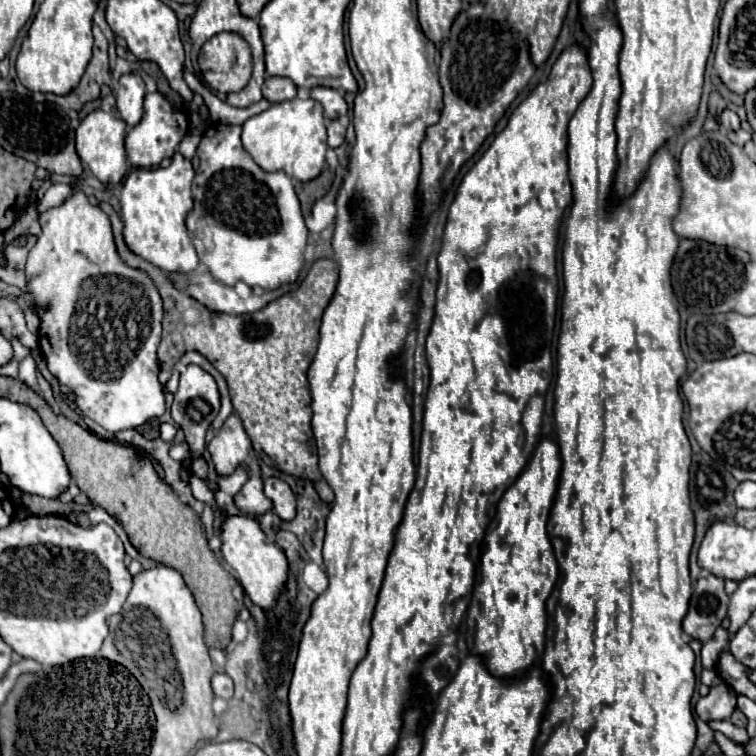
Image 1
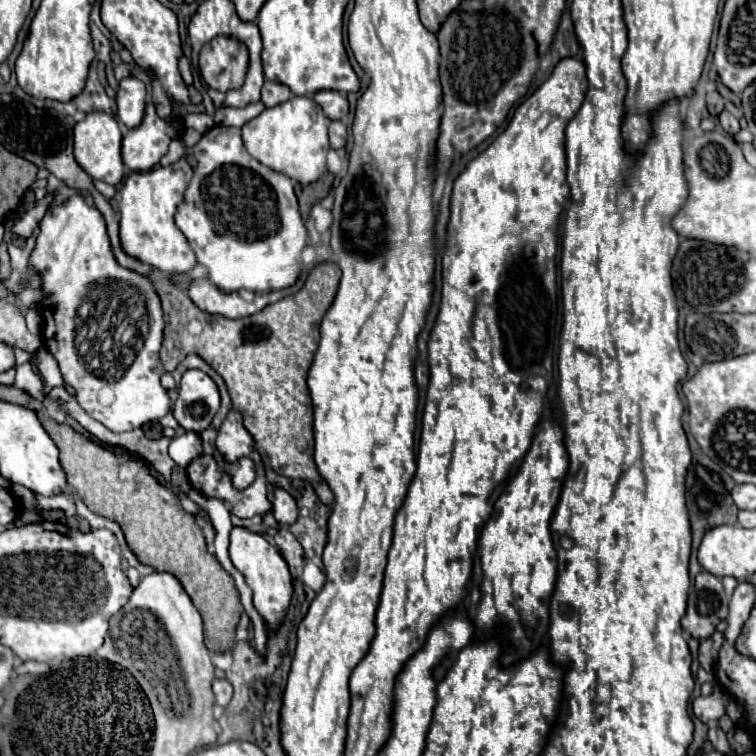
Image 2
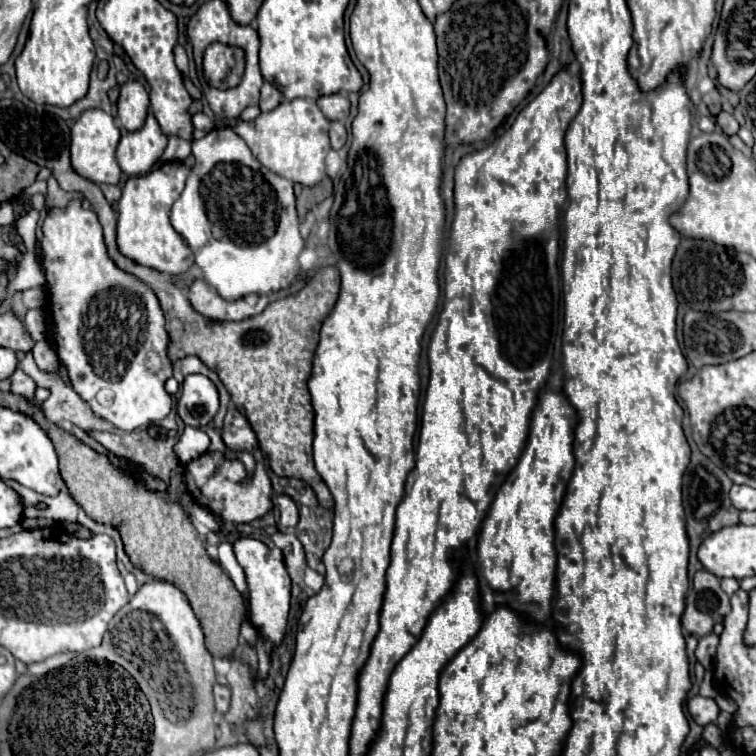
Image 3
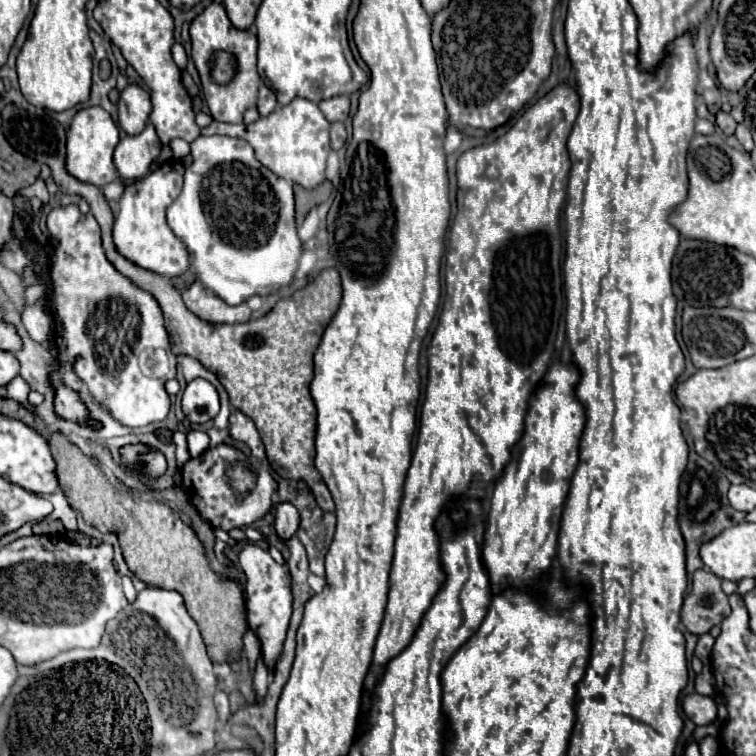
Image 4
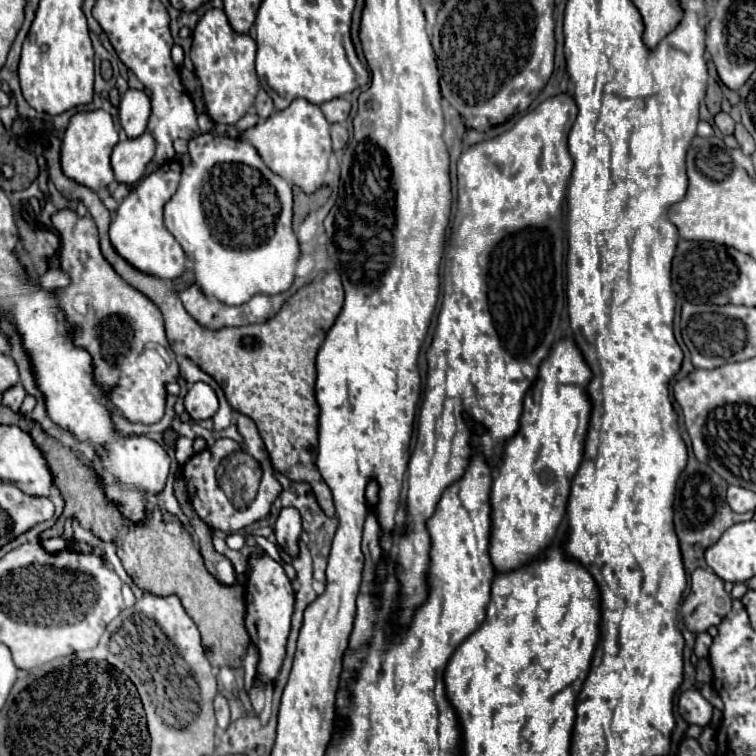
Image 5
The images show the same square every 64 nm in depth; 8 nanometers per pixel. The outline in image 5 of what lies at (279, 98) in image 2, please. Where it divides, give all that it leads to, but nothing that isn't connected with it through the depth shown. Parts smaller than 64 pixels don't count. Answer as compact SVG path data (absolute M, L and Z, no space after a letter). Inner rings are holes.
M260 90L258 96L256 96L256 112L260 118L268 118L272 112L274 112L274 102L272 98L266 94L266 90Z

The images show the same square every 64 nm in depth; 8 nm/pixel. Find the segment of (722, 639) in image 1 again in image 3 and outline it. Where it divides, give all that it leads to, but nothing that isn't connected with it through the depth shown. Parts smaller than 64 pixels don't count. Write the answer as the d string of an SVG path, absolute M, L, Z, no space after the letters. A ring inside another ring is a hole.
M716 634L704 636L704 638L700 638L700 642L698 642L696 658L698 658L698 662L700 662L706 670L712 666L712 660L714 660L714 656L716 656L716 648L718 648L718 636L716 636Z

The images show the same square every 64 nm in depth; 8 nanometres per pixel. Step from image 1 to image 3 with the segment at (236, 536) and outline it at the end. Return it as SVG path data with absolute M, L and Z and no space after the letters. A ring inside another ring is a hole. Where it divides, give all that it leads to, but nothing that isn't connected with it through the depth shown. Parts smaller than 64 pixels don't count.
M240 536L232 542L234 556L238 564L246 572L248 588L250 588L250 622L262 632L262 636L268 636L272 646L278 646L284 638L286 622L288 622L288 610L290 610L290 576L286 572L284 562L262 542L250 536Z

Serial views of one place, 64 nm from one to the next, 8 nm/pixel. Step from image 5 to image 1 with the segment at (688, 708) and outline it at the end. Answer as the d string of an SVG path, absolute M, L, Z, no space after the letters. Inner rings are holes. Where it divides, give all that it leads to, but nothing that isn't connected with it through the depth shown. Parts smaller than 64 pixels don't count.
M724 684L710 688L710 694L700 698L696 704L696 714L704 722L708 722L708 720L730 720L734 710L736 710L736 694Z

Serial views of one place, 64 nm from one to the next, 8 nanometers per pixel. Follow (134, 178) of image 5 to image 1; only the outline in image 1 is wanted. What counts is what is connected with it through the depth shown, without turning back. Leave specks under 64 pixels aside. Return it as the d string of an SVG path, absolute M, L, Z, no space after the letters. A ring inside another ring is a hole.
M152 92L146 94L144 98L144 116L142 120L128 130L126 136L126 152L128 152L128 162L132 166L140 168L152 168L158 166L164 158L172 158L174 152L178 150L178 144L186 136L190 128L188 116L182 110L176 110L162 92Z

